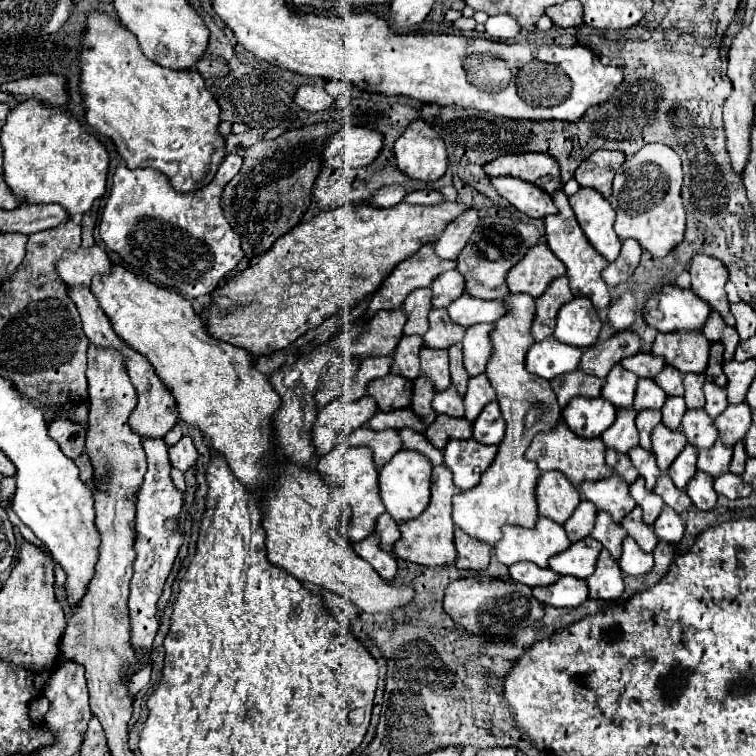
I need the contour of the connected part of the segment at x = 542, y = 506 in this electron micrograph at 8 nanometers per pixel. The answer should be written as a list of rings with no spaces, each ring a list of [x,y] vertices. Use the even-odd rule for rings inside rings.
[[[545,472],[539,478],[535,494],[539,516],[545,516],[557,524],[565,524],[581,502],[579,490],[561,472]]]

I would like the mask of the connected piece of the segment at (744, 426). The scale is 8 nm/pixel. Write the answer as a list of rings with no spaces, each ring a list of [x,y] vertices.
[[[729,404],[723,414],[715,418],[715,426],[719,428],[719,440],[727,446],[733,448],[737,440],[743,440],[749,426],[751,426],[751,412],[747,404]]]

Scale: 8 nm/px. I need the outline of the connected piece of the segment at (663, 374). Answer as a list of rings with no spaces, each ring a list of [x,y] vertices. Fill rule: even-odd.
[[[665,366],[655,376],[655,382],[665,390],[667,396],[683,396],[683,376],[673,366]]]

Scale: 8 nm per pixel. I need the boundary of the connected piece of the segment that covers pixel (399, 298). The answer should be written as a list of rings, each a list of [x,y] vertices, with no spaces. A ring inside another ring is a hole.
[[[425,244],[417,254],[399,262],[395,270],[385,278],[379,292],[373,296],[369,310],[365,316],[373,318],[379,310],[395,310],[401,308],[405,298],[423,286],[431,286],[431,282],[447,272],[453,270],[457,264],[455,260],[443,260],[435,254],[431,244]]]

